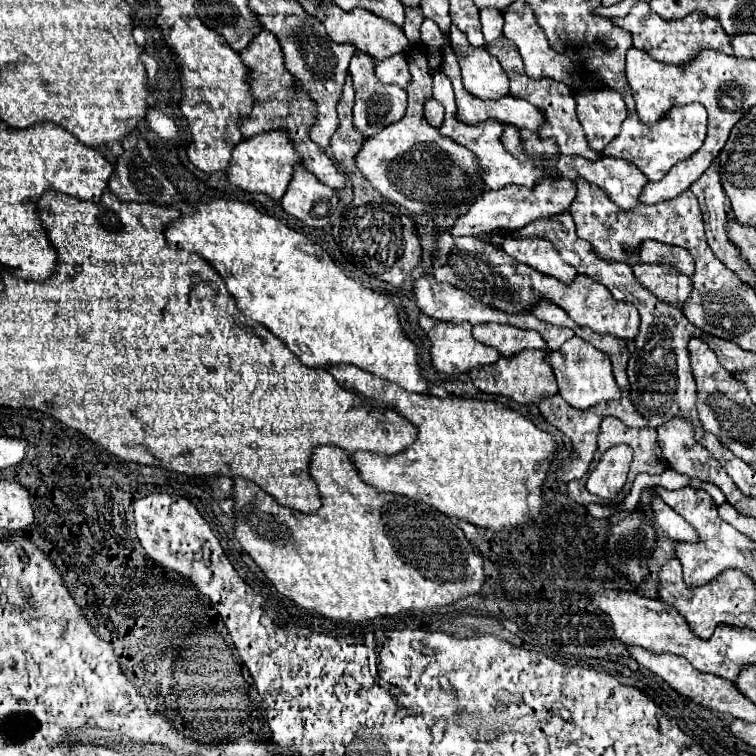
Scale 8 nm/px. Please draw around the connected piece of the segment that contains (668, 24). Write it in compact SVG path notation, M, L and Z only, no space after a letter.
M635 4L631 12L623 18L621 26L631 32L635 48L643 48L649 56L665 64L685 66L703 50L717 50L723 54L733 54L731 36L725 34L725 30L721 28L717 20L711 20L711 16L703 16L703 12L693 12L681 20L665 20L657 16L655 12L649 12L647 4Z

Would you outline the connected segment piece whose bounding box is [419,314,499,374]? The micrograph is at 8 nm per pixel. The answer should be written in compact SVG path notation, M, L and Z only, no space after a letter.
M425 314L419 316L419 324L427 332L427 336L431 338L431 362L439 372L445 372L445 374L469 372L471 368L493 364L495 356L499 356L499 354L495 354L495 350L491 346L485 346L471 336L471 324L439 322L439 320L433 320Z

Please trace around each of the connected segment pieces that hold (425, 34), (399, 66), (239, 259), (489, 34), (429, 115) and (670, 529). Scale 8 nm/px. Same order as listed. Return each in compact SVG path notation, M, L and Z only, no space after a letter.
M425 18L421 24L421 40L425 44L433 44L433 46L443 46L443 36L441 30L437 28L437 24L433 24L433 20Z
M395 54L385 60L375 60L375 72L383 84L395 84L399 88L409 88L411 84L409 66L403 54Z
M207 198L195 204L181 220L173 222L165 230L165 238L187 252L203 256L223 276L227 290L237 300L237 308L247 318L263 324L269 332L281 338L305 366L327 370L337 364L353 364L385 380L393 380L409 392L429 394L431 382L423 378L423 370L417 362L417 344L405 334L399 322L399 312L391 300L385 294L363 288L359 282L345 276L331 256L305 234L285 226L273 216L261 214L253 204Z
M481 10L481 24L487 44L493 44L503 34L503 14L499 10Z
M431 98L429 104L425 104L425 118L433 126L441 126L441 106Z
M655 492L651 494L651 512L655 528L663 530L671 540L697 544L697 530L685 520L681 520L681 516L671 506L667 506Z

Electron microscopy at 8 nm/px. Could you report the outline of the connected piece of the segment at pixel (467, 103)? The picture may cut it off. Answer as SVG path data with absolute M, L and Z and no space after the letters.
M445 48L445 56L443 56L443 70L445 74L449 76L449 80L453 82L453 90L455 90L455 100L457 100L457 116L467 122L467 124L477 124L477 122L485 122L485 120L497 120L497 122L511 122L515 126L519 126L521 130L531 130L531 132L537 132L541 130L541 126L545 124L545 112L541 112L537 106L525 102L525 100L519 100L519 98L513 98L513 96L505 96L501 100L479 100L475 98L473 94L465 92L465 86L463 86L463 78L459 74L459 64L457 64L457 58L453 56L453 50L451 48Z

